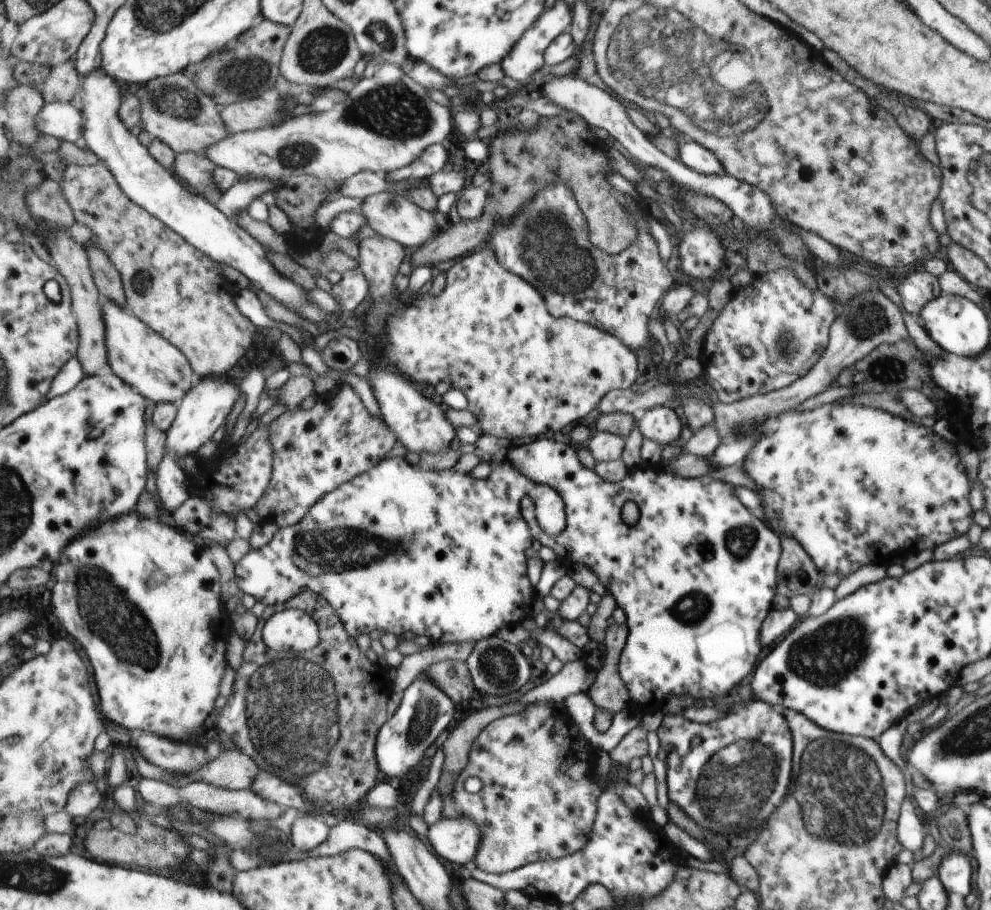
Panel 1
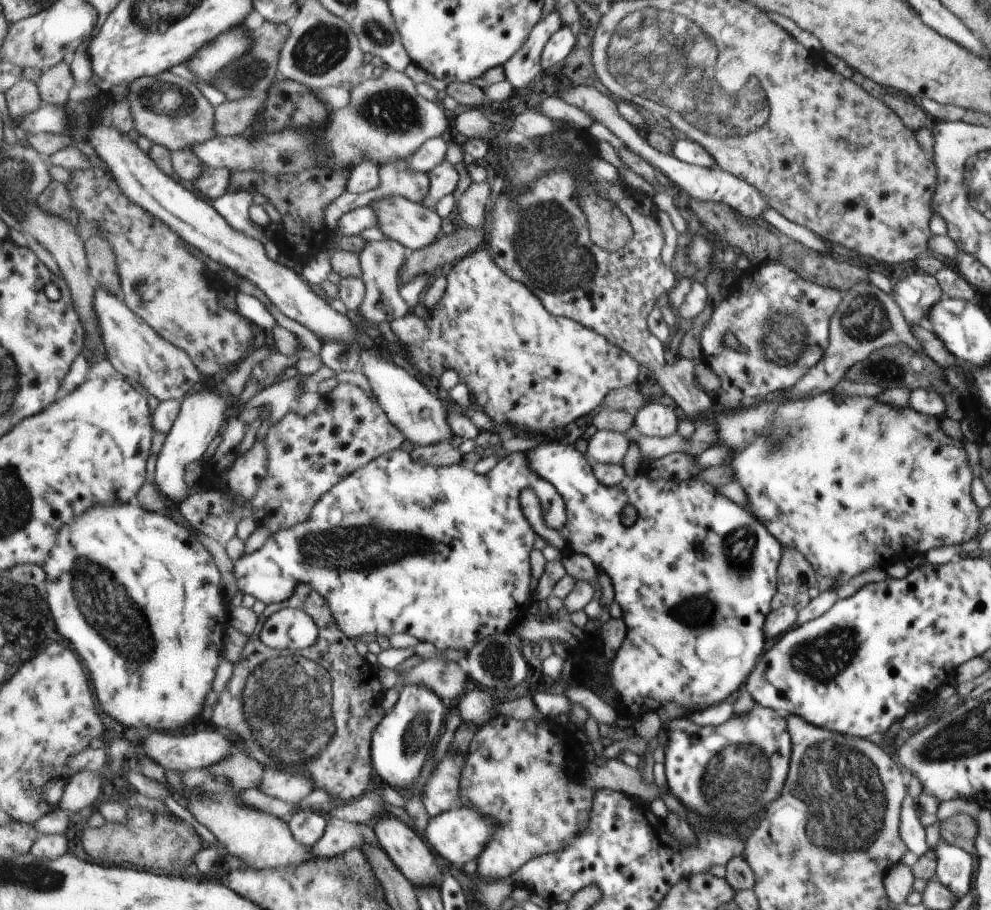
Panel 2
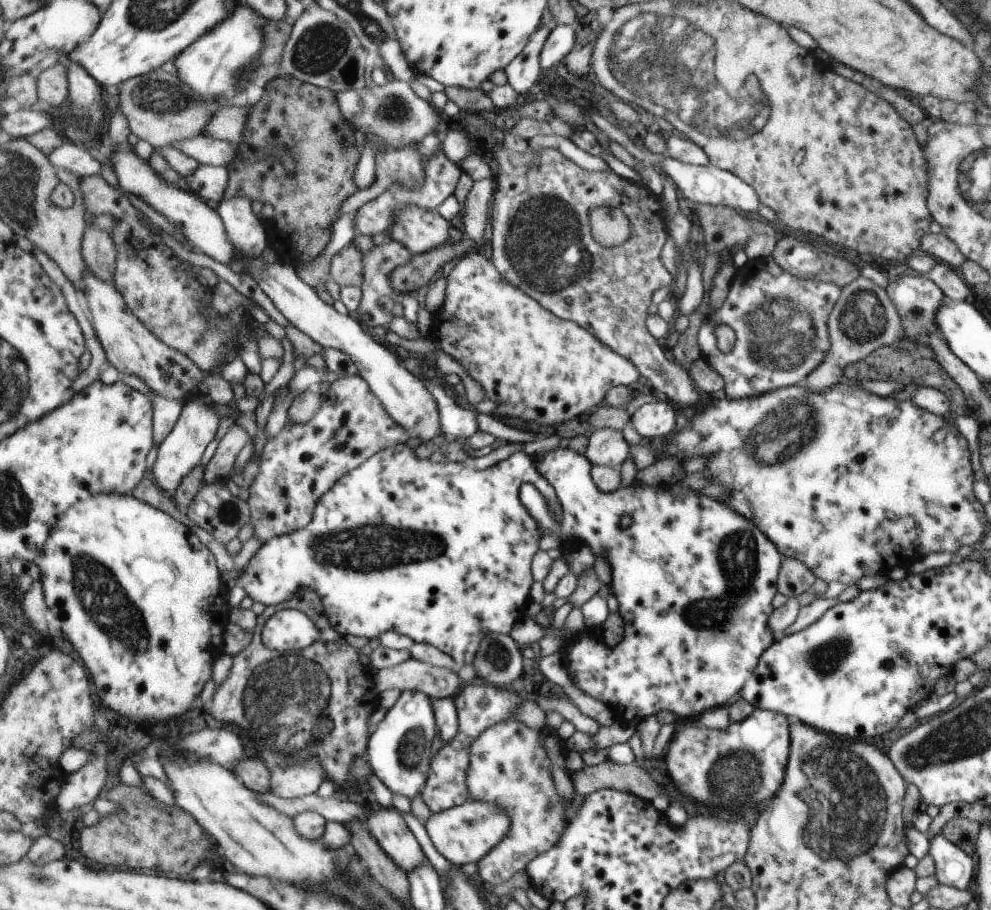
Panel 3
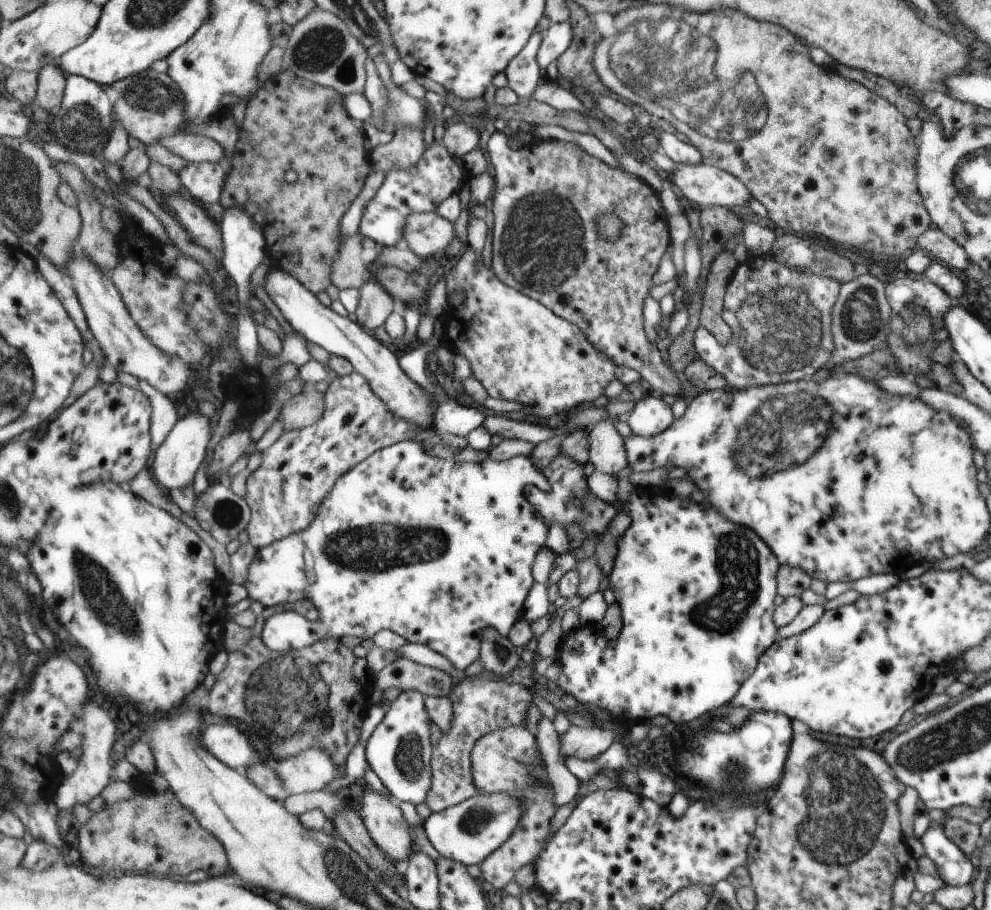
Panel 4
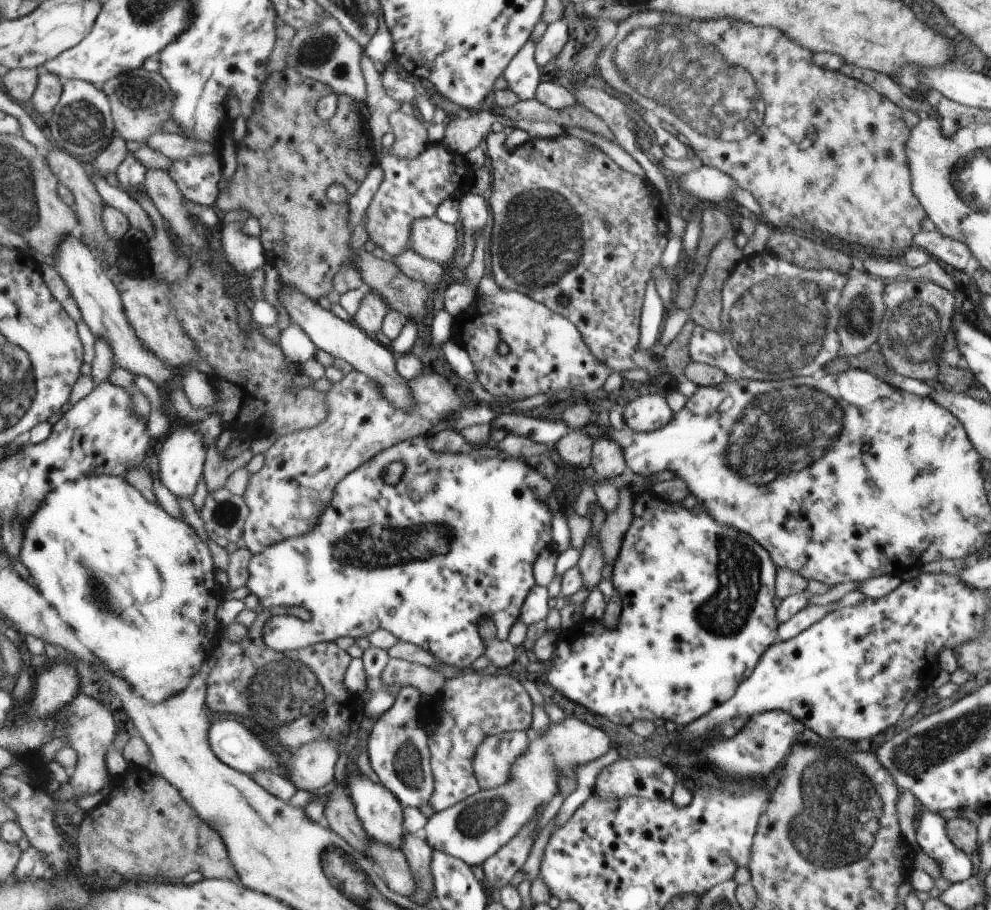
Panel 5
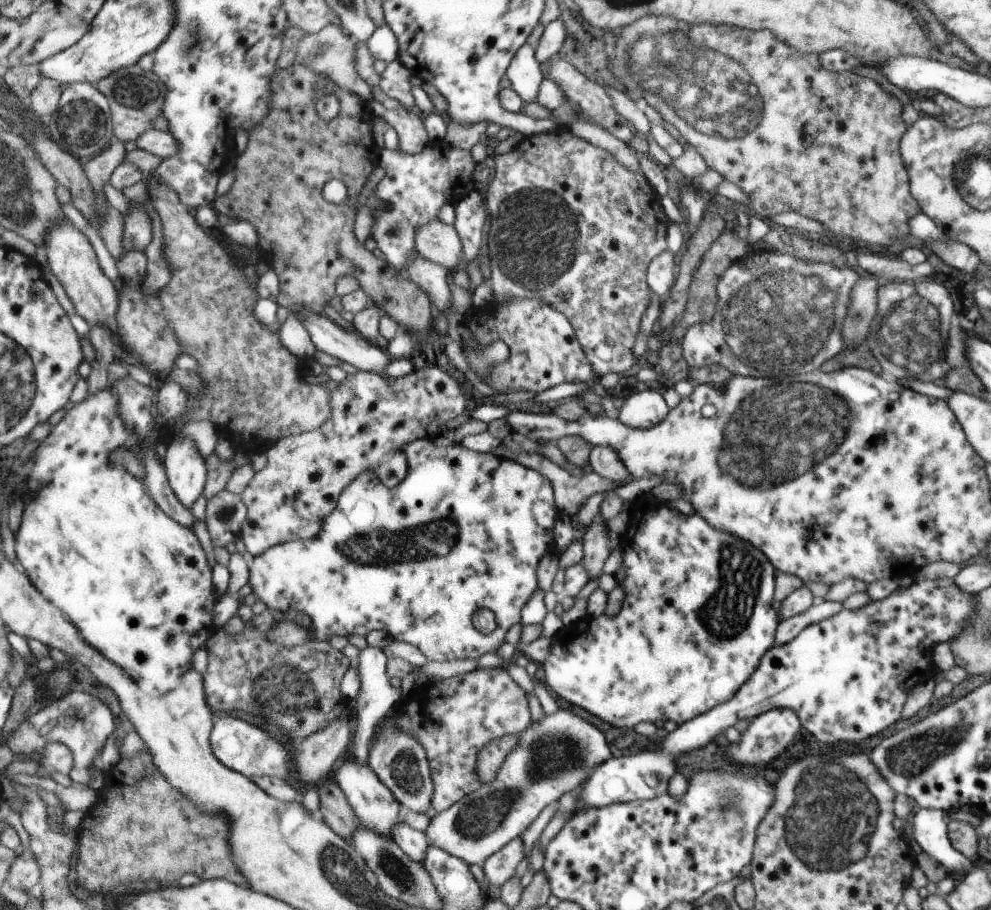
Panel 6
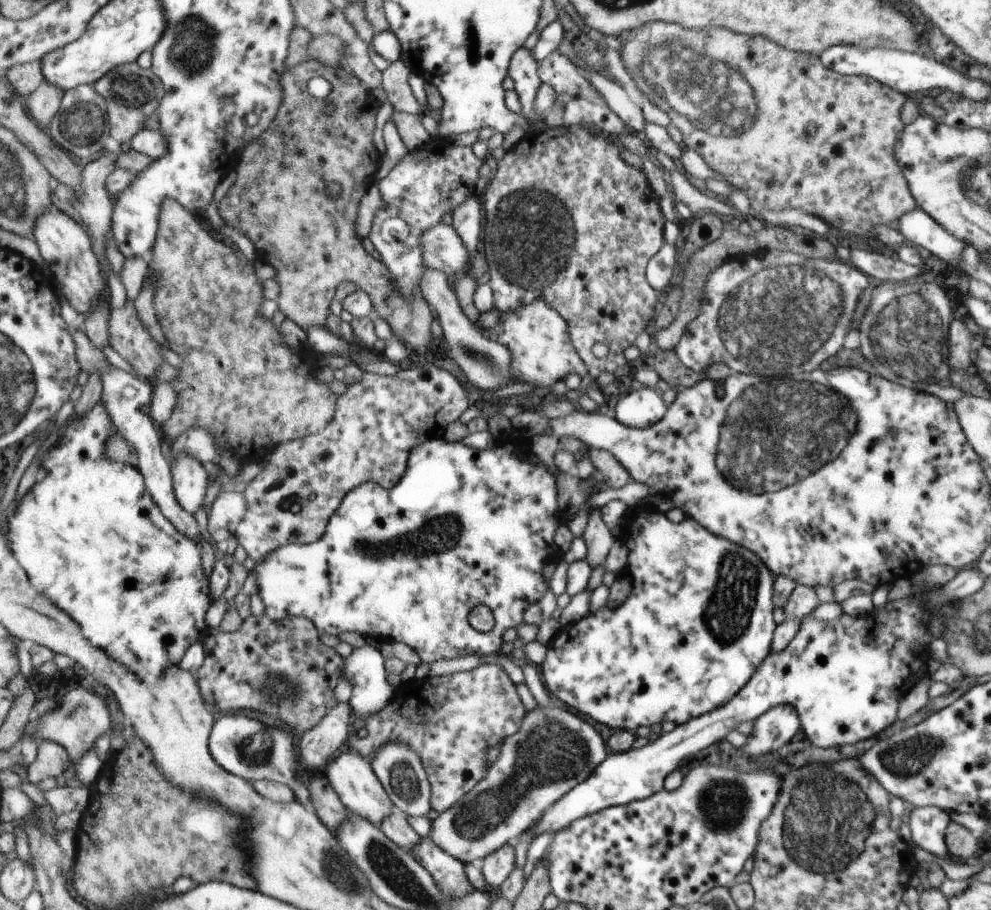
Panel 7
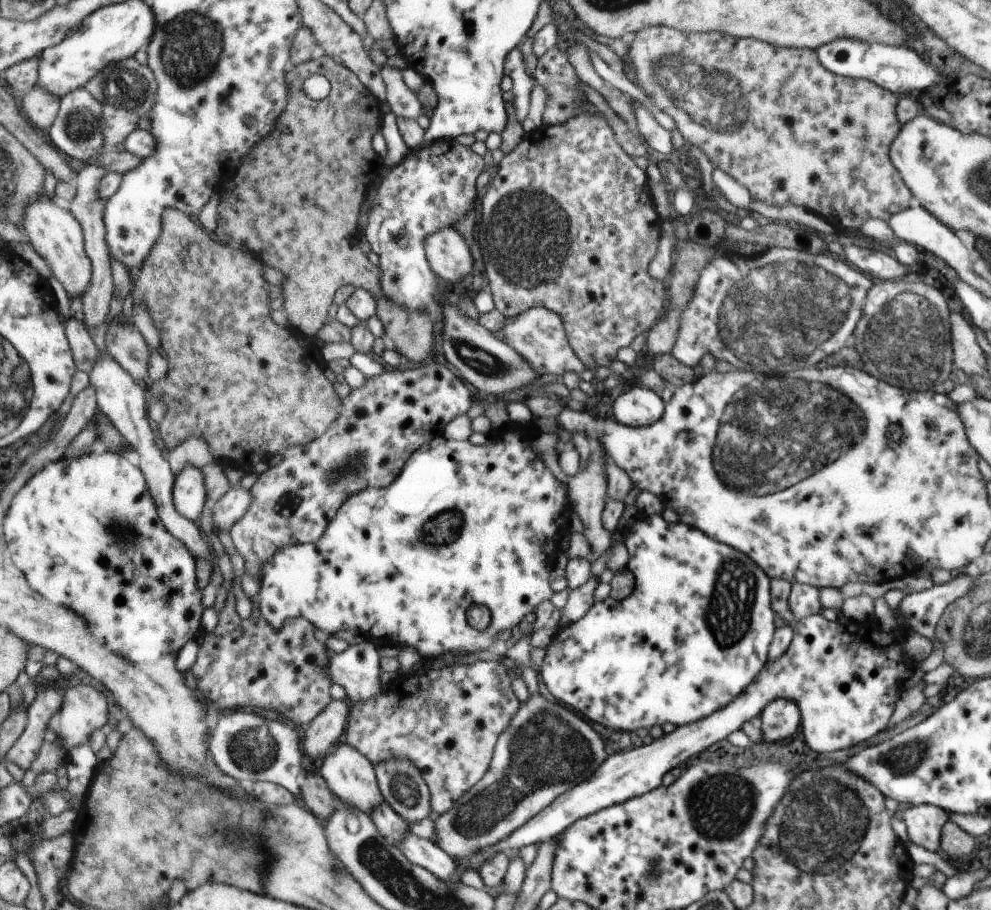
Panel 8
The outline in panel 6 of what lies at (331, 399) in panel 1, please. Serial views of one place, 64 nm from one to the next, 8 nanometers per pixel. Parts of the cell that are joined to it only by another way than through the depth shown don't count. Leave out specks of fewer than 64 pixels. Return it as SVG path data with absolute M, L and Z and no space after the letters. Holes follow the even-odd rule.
M434 364L415 369L407 376L394 378L358 371L353 375L348 374L339 389L332 394L334 414L331 420L318 430L283 438L268 449L267 466L256 473L252 484L243 494L249 506L249 517L244 523L241 538L254 557L263 555L276 545L298 539L310 540L322 533L327 518L339 508L344 489L367 470L374 471L380 482L388 488L399 485L409 469L403 453L404 446L418 439L435 439L447 430L442 428L446 422L454 420L466 410L464 396L454 378L440 368L434 368Z

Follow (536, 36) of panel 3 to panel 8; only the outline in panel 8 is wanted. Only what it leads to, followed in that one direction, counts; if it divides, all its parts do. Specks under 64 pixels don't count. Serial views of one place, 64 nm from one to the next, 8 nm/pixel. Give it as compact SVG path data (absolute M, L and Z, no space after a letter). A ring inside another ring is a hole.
M511 50L510 56L507 58L506 72L513 80L513 89L511 91L514 93L513 104L516 116L519 122L524 123L531 105L531 92L537 82L533 74L526 72L526 66L520 50Z

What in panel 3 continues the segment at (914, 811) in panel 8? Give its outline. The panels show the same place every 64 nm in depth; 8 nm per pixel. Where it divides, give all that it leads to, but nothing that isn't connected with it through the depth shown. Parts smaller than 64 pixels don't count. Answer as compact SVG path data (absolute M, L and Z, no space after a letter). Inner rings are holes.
M940 834L929 841L929 853L934 859L935 876L940 885L948 885L961 891L970 888L974 862L967 851Z

